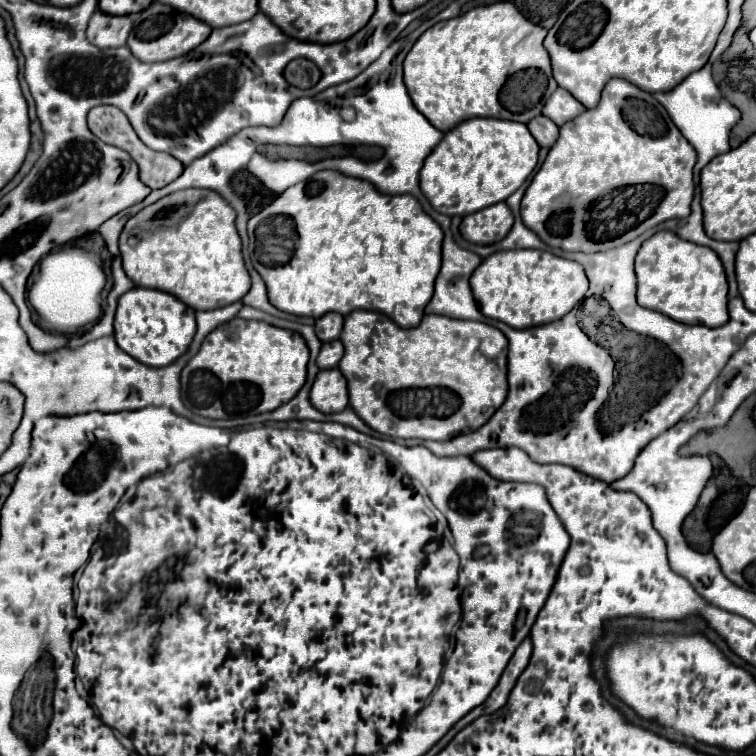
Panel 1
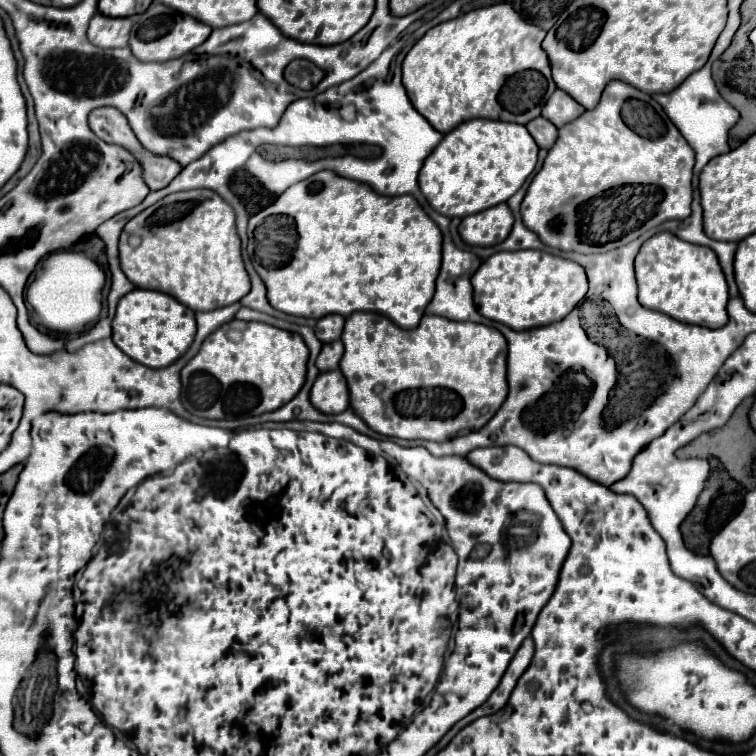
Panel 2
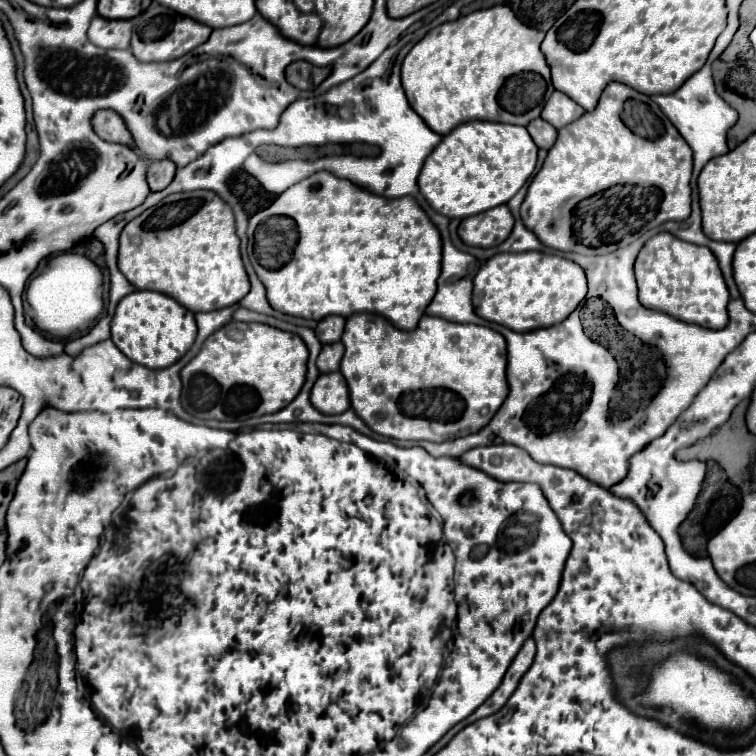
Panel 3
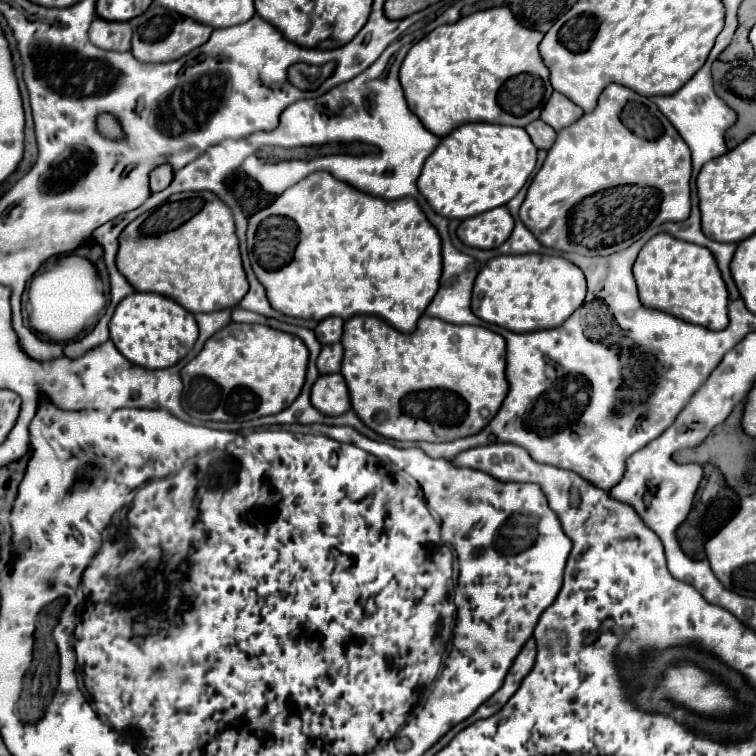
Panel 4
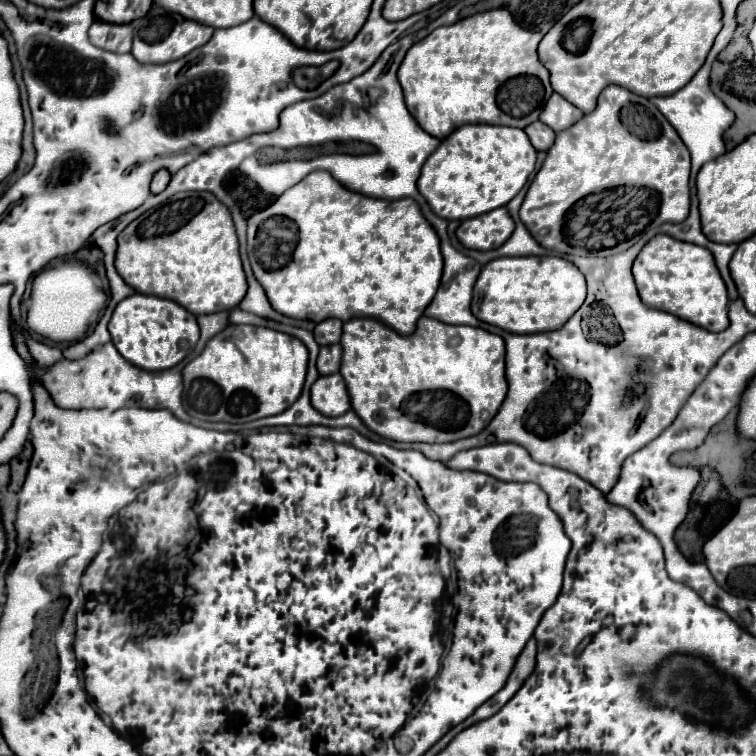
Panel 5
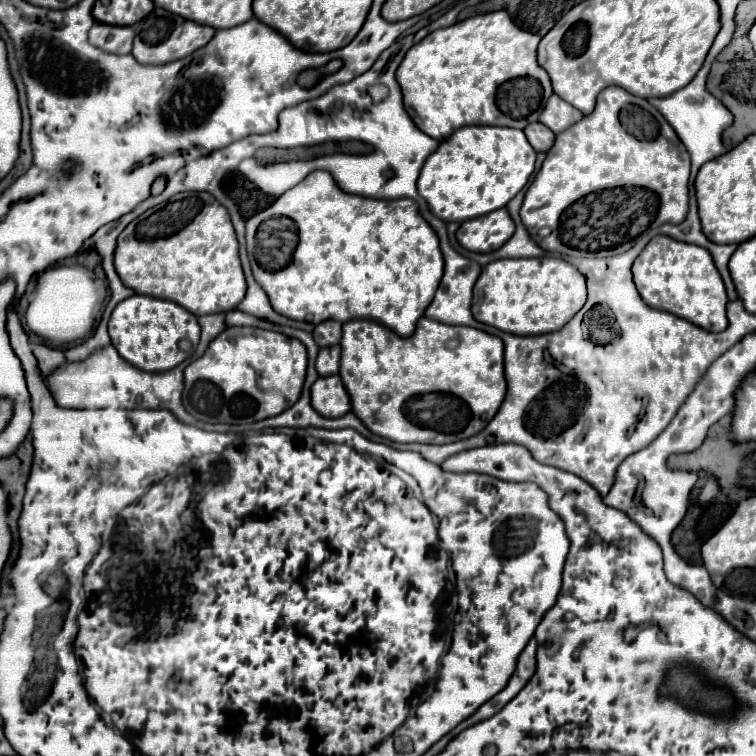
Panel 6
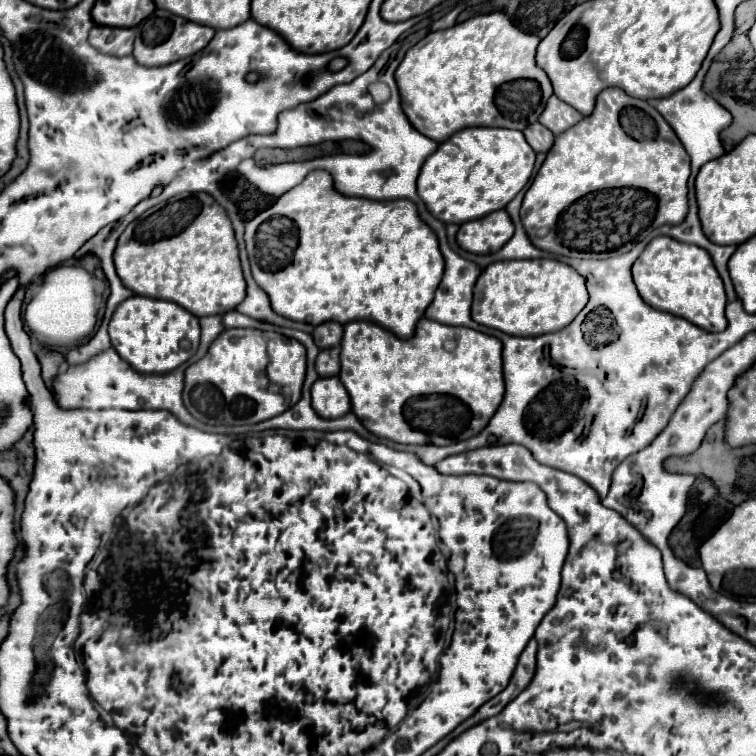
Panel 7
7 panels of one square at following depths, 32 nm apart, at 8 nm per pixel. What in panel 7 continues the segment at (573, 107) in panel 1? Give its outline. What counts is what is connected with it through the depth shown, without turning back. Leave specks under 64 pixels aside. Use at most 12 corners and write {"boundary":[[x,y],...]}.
{"boundary":[[550,96],[540,124],[554,136],[572,128],[582,114]]}

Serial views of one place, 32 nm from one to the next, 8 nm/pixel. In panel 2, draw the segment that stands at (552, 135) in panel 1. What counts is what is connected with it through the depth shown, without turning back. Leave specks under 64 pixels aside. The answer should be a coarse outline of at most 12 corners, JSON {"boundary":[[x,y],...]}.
{"boundary":[[542,116],[526,128],[540,148],[550,150],[558,128]]}

